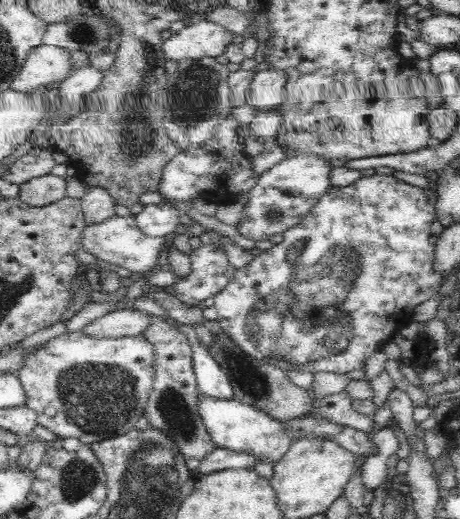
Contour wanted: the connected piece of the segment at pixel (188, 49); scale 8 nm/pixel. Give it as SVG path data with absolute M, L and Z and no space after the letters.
M198 19L193 25L185 26L163 41L162 52L165 60L178 63L184 59L196 60L202 57L215 59L224 53L232 37L234 34L226 28L208 20Z

